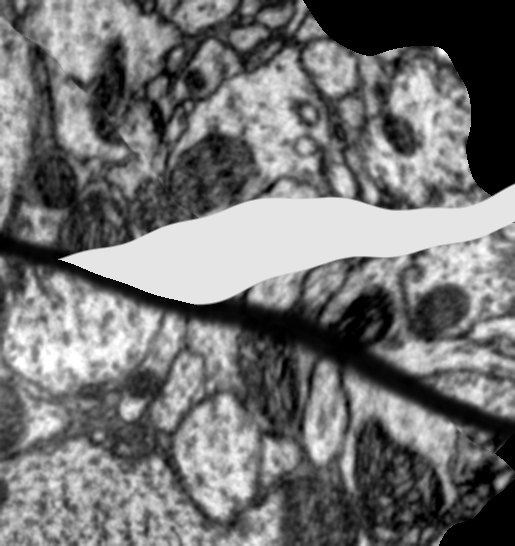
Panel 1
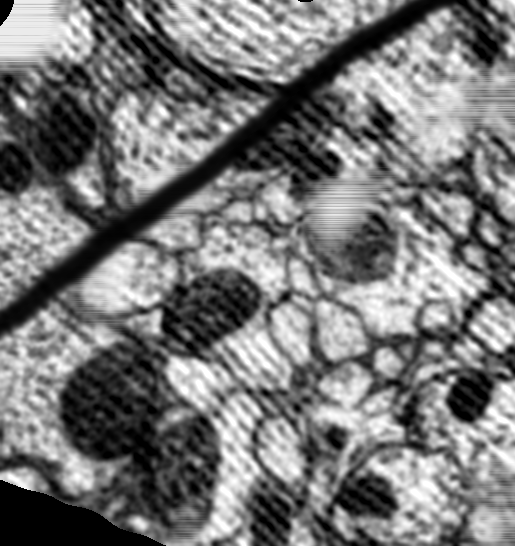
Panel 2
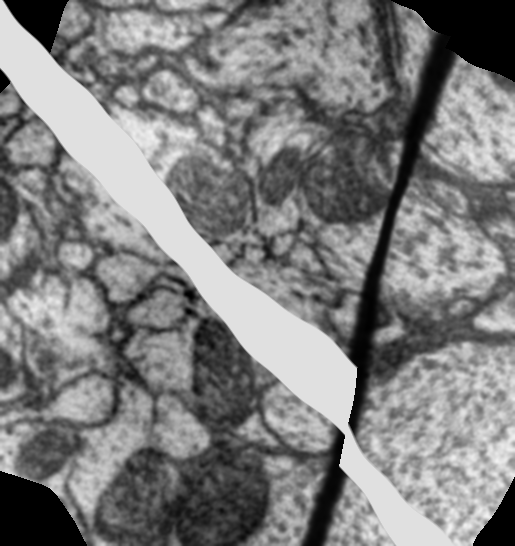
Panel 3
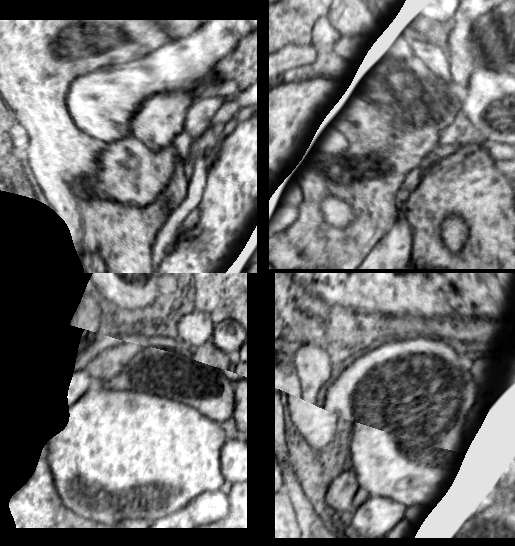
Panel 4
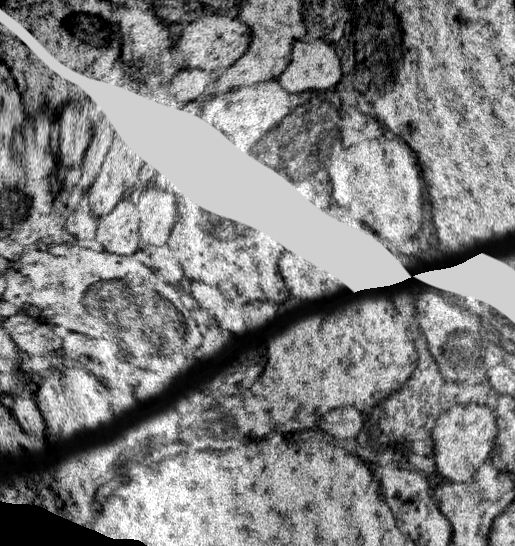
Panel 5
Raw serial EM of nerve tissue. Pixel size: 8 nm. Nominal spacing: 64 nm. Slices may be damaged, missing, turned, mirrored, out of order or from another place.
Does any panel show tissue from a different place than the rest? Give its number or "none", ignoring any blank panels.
4

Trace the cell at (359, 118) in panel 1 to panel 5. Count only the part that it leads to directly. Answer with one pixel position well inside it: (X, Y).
(7, 250)

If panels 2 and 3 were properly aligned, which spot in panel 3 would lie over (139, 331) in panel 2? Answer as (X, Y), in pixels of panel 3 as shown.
(252, 441)

